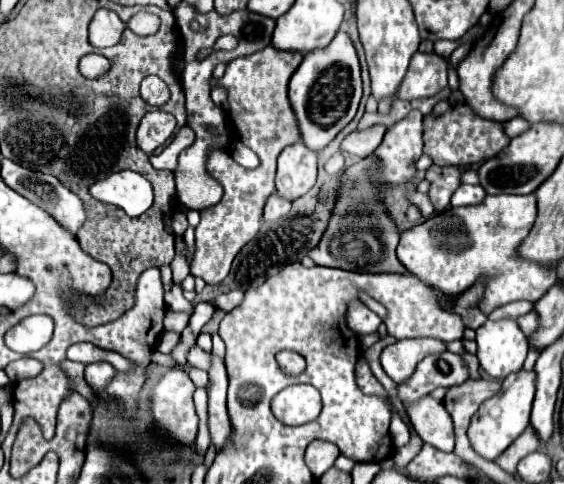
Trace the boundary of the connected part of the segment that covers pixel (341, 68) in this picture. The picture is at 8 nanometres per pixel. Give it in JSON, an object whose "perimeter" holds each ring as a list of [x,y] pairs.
{"perimeter":[[[338,32],[334,40],[320,50],[304,56],[302,64],[290,78],[288,96],[298,118],[304,144],[320,152],[356,114],[362,98],[362,78],[356,48],[346,32]]]}

